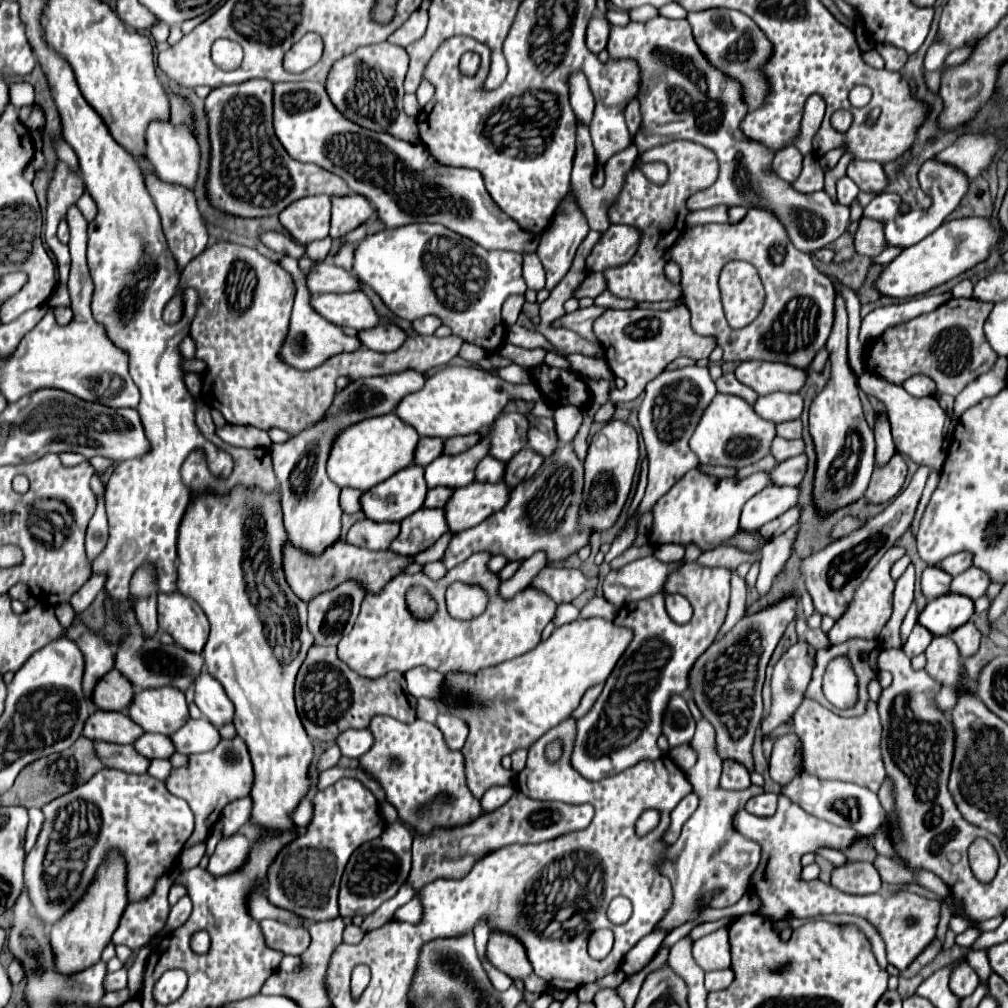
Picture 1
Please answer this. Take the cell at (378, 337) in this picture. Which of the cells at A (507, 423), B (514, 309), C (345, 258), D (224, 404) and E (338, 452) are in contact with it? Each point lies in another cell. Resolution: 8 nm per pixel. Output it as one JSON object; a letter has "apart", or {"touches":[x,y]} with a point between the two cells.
{"A":"apart","B":"apart","C":"apart","D":{"touches":[382,351]},"E":"apart"}

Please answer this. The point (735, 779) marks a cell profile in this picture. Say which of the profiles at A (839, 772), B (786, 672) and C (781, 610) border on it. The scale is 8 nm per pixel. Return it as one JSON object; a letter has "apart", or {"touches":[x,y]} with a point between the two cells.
{"A":"apart","B":"apart","C":{"touches":[739,763]}}

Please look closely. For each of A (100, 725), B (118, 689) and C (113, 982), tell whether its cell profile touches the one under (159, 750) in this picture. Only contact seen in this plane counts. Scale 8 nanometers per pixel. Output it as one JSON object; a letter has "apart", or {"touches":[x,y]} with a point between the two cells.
{"A":{"touches":[138,738]},"B":"apart","C":"apart"}

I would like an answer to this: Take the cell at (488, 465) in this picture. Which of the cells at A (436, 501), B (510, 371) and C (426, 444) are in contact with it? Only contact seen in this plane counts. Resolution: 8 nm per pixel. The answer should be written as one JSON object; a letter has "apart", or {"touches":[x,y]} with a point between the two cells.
{"A":"apart","B":"apart","C":"apart"}

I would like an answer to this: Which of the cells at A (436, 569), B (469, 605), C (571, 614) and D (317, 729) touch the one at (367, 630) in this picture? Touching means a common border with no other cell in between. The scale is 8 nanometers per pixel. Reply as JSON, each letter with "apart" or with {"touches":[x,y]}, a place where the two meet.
{"A":{"touches":[434,579]},"B":{"touches":[471,585]},"C":{"touches":[554,613]},"D":{"touches":[358,673]}}

